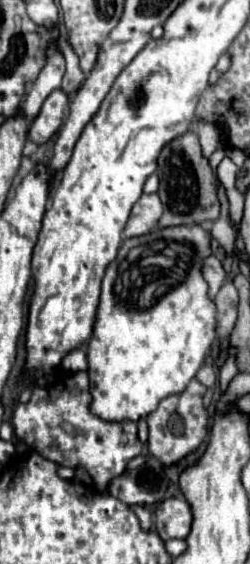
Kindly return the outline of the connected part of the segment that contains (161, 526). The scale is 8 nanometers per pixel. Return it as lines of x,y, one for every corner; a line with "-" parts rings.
168,498
156,508
154,530
162,540
186,538
192,528
192,510
184,498

